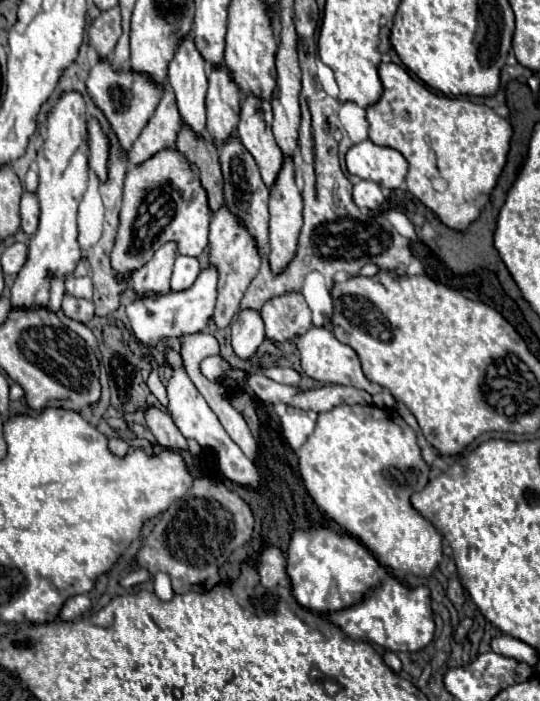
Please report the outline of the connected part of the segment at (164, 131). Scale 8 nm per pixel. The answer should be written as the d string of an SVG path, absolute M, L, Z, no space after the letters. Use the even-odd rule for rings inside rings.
M167 87L163 91L163 97L153 117L149 119L149 123L145 125L137 141L131 145L129 161L133 165L139 165L139 161L145 161L147 157L151 157L151 153L157 153L159 149L165 149L167 145L175 145L179 127L181 127L181 115L177 111L175 93Z

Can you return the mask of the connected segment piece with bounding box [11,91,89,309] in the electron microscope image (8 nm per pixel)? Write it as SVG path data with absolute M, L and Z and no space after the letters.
M65 91L47 113L47 137L37 151L39 187L37 197L41 205L39 229L29 243L29 259L19 271L11 287L13 307L47 307L49 303L49 277L57 275L65 279L77 263L83 259L81 245L77 241L77 207L87 189L87 113L85 99L77 91Z

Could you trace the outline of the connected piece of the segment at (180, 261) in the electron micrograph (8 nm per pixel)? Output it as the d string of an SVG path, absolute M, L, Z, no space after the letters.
M179 255L175 259L175 267L173 267L173 275L171 275L171 289L173 291L189 289L195 283L199 271L201 271L199 261L195 257Z

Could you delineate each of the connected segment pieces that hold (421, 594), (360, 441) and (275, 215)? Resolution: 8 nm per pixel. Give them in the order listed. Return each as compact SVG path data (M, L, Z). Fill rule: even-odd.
M391 579L381 587L381 593L371 593L359 605L329 613L329 619L355 641L369 641L389 651L419 651L431 643L435 623L431 611L431 595L425 585L405 587Z
M339 405L331 411L319 413L315 431L301 445L298 459L300 476L319 509L323 509L349 535L359 539L381 565L417 577L427 577L437 569L443 555L443 539L409 501L415 491L427 485L431 471L421 457L415 431L393 409L377 409L375 405Z
M291 157L283 159L283 167L271 187L271 195L269 195L269 237L271 237L271 253L269 253L269 261L271 261L271 269L275 273L283 271L287 267L287 263L291 261L291 257L295 257L295 249L297 249L297 237L299 237L299 229L303 225L303 217L301 217L301 209L303 209L303 199L301 199L301 191L295 183L295 165L291 161Z

